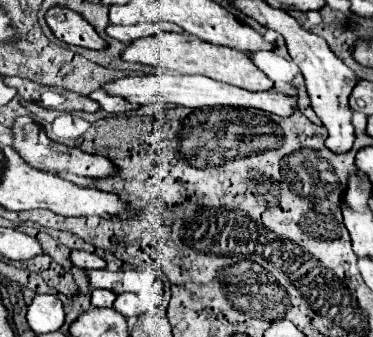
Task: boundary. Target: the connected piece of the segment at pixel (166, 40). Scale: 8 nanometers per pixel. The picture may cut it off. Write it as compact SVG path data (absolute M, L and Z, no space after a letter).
M160 32L156 36L132 40L122 50L122 60L140 62L140 64L148 64L154 68L170 68L170 70L178 70L186 74L202 74L212 80L226 82L226 84L232 84L232 86L238 86L250 92L266 92L272 88L270 78L262 70L258 70L244 52L232 50L228 46L216 46L216 44L204 42L188 32L180 32L180 34Z

